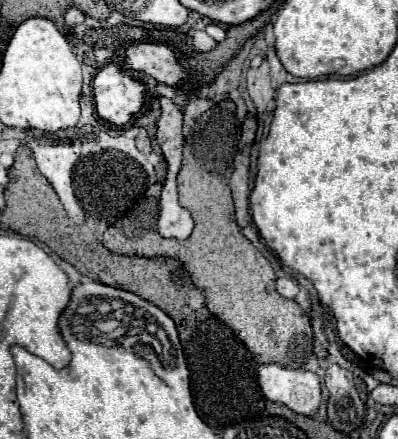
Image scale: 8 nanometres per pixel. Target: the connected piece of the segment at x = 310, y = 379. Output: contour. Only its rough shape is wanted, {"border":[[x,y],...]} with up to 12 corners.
{"border":[[260,365],[260,389],[274,403],[314,417],[320,379],[314,371]]}

